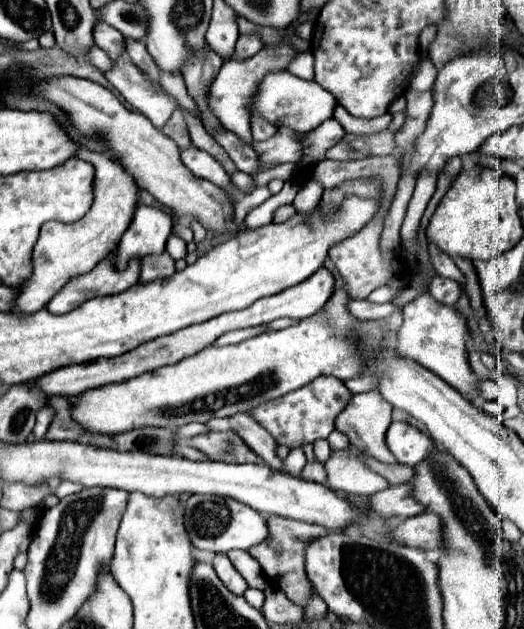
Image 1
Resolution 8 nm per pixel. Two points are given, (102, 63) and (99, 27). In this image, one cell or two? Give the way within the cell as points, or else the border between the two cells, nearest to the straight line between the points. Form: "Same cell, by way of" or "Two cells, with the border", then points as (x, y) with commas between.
Two cells, with the border (95, 43), (100, 48), (102, 48), (102, 50), (104, 50), (104, 52), (106, 52), (106, 54), (108, 54), (108, 56), (113, 61)

